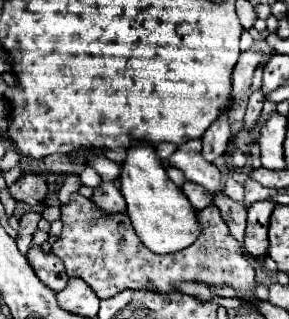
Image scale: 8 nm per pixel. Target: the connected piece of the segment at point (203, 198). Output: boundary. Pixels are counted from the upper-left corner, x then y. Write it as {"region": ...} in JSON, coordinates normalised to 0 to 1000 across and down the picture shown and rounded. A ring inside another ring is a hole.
{"region":[[[644,571],[630,583],[630,596],[651,614],[651,627],[664,633],[664,646],[678,652],[678,665],[692,665],[692,658],[706,658],[713,646],[734,639],[734,608],[706,583],[685,583],[671,571]]]}

